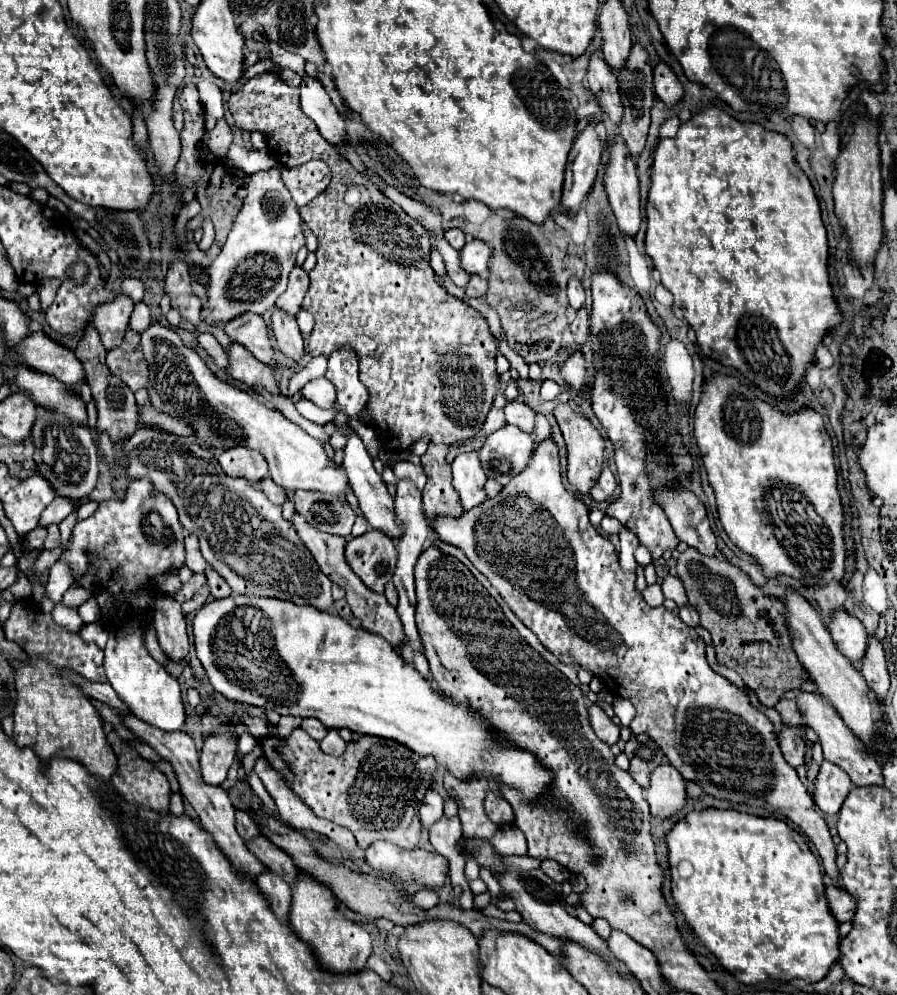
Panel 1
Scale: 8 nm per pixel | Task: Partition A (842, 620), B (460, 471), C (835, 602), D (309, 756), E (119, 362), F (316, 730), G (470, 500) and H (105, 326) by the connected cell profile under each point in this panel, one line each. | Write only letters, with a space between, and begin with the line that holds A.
A
B G
C
D
E
F
H

